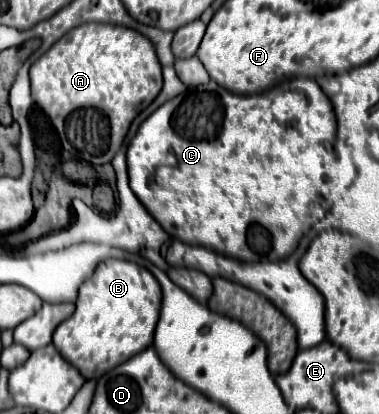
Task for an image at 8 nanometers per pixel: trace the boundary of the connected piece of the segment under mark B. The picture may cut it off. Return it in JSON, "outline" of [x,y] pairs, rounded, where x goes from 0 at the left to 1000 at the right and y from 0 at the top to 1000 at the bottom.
{"outline":[[[280,626],[253,645],[248,664],[216,684],[201,751],[148,790],[137,833],[185,882],[201,882],[227,915],[259,915],[285,901],[285,891],[301,891],[401,833],[422,732],[427,698],[396,655],[359,635]]]}

